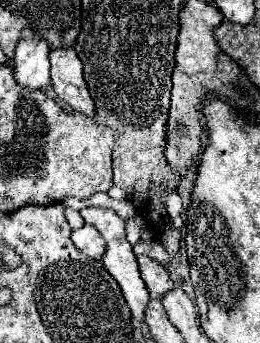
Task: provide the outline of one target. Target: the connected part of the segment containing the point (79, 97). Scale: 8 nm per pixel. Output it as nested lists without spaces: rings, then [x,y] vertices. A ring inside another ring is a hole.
[[[55,49],[49,53],[49,61],[51,81],[57,97],[63,99],[73,111],[95,117],[95,103],[83,79],[83,67],[75,49]]]

